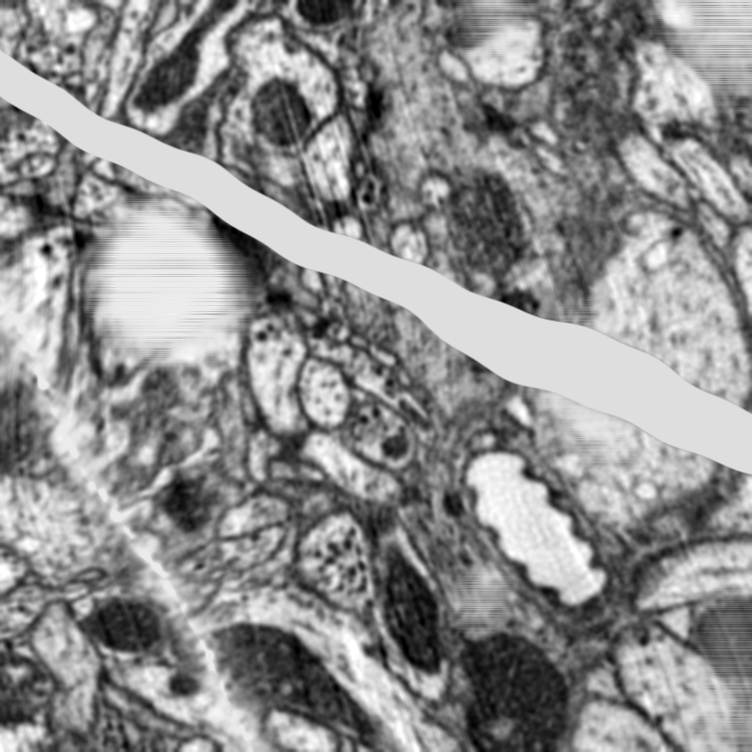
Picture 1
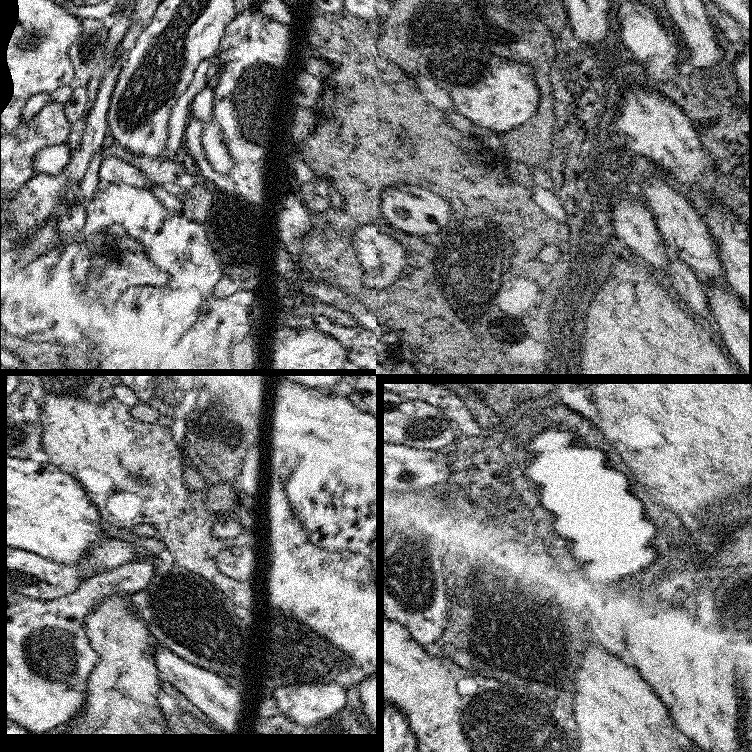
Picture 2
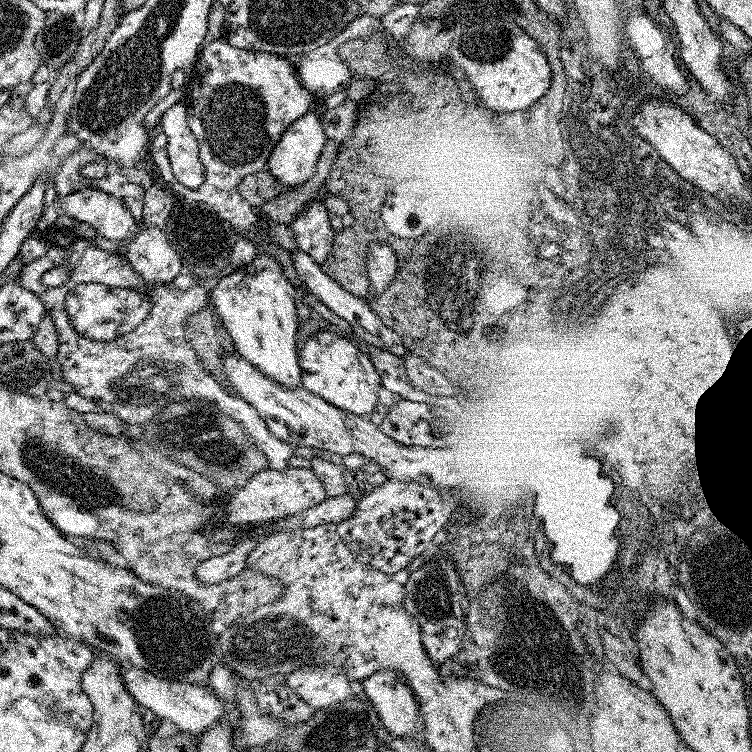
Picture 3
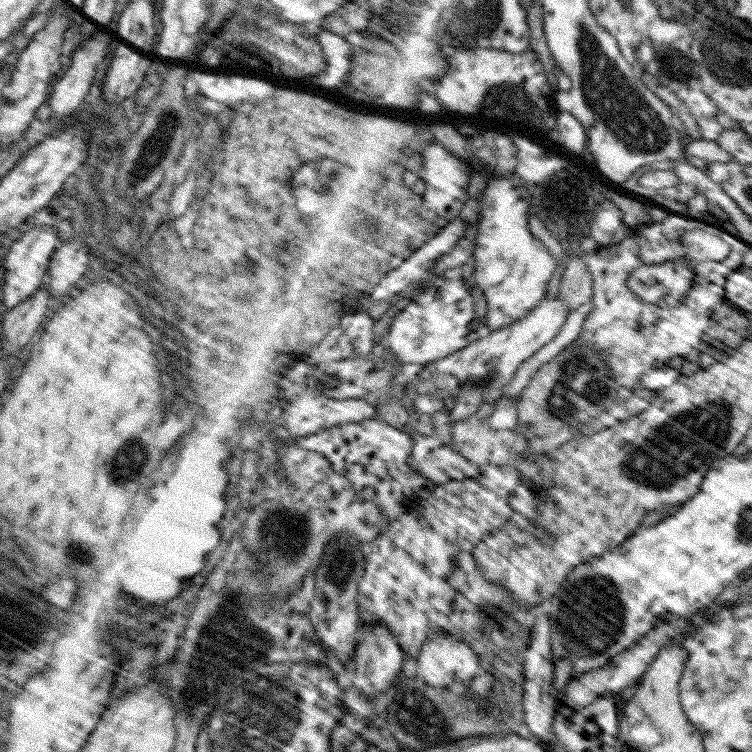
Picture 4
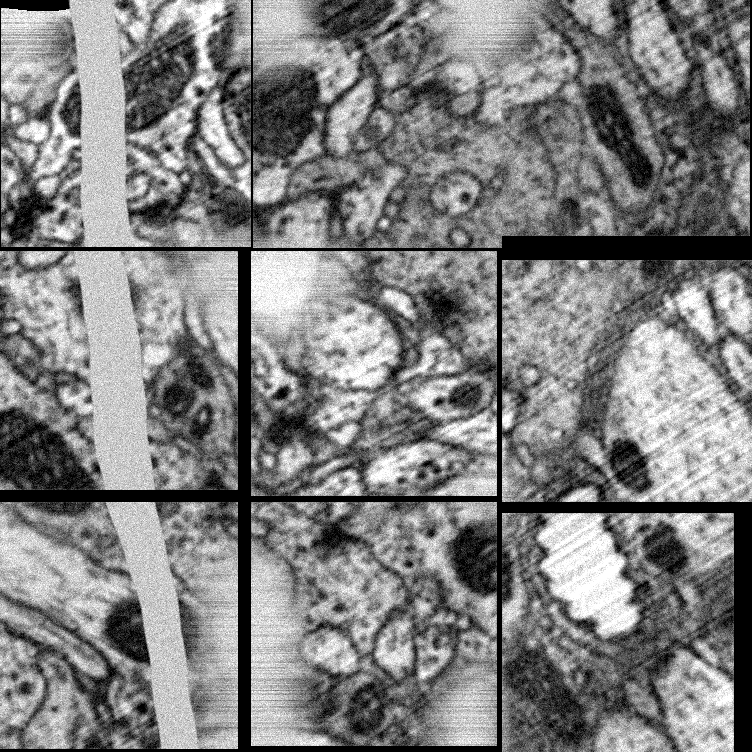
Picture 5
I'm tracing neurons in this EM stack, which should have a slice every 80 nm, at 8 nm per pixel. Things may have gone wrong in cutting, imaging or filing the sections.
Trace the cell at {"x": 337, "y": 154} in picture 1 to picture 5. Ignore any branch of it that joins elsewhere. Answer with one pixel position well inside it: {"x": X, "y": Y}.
{"x": 347, "y": 116}

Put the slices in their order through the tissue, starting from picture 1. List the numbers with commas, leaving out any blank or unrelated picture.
1, 2, 3, 4, 5

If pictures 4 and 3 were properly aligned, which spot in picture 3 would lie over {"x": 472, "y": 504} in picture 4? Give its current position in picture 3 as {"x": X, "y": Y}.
{"x": 301, "y": 548}

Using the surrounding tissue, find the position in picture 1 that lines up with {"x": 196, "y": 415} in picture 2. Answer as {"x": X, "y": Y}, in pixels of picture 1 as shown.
{"x": 164, "y": 489}

